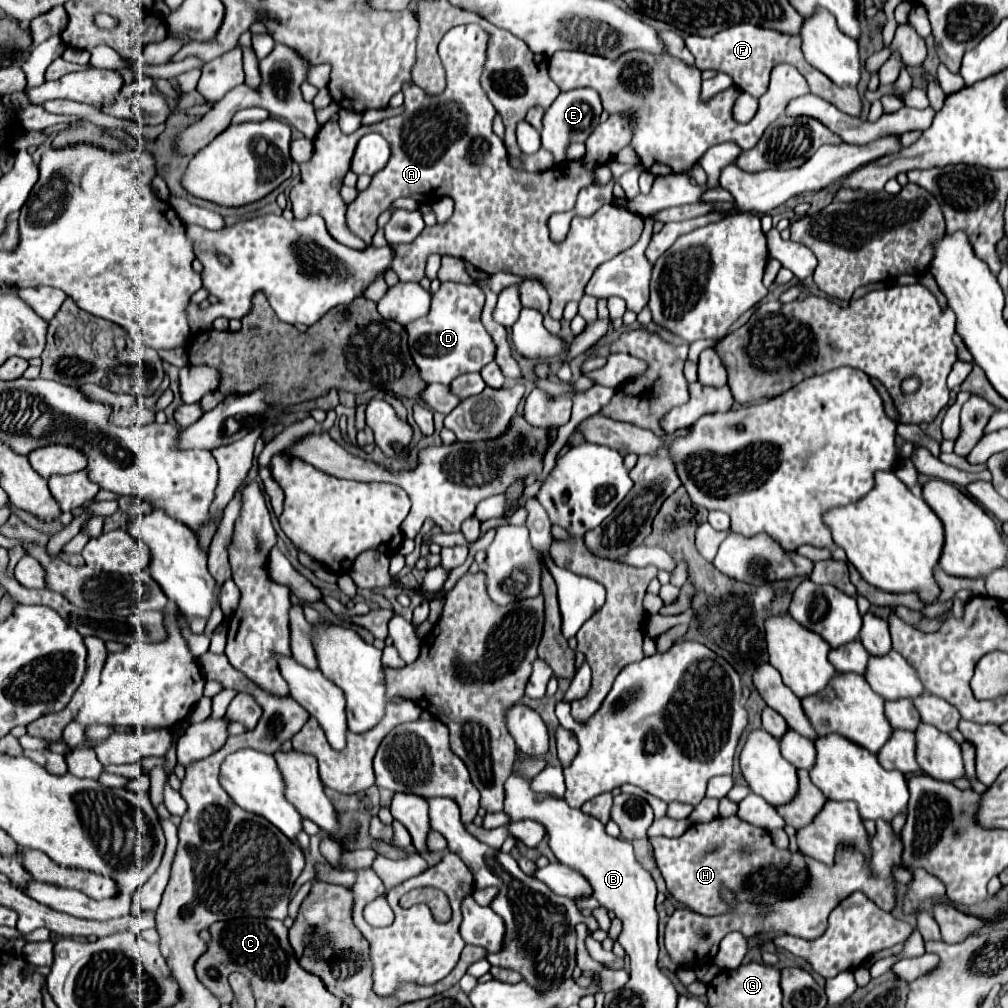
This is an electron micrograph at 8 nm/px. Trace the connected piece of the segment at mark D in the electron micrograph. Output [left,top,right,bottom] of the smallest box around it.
[406,282,496,386]

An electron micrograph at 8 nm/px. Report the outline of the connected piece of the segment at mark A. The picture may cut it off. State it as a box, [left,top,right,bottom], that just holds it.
[312,24,644,320]

